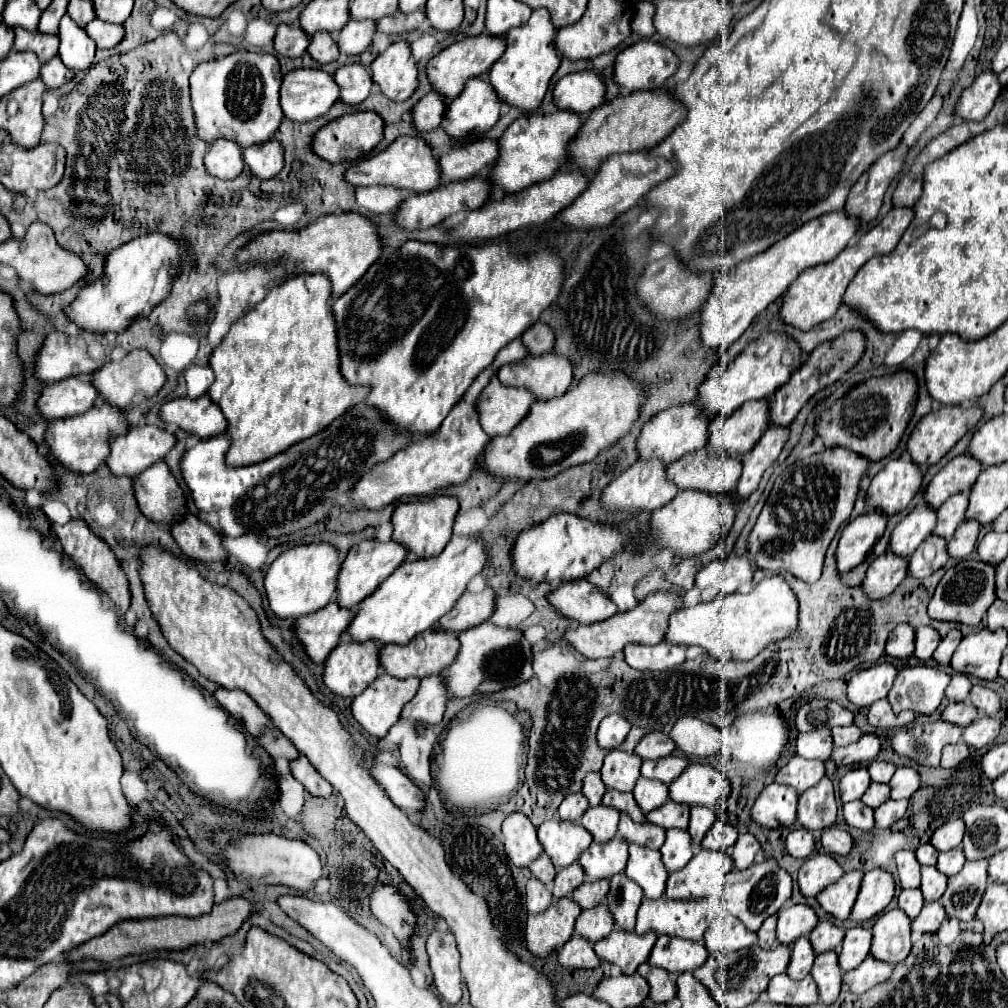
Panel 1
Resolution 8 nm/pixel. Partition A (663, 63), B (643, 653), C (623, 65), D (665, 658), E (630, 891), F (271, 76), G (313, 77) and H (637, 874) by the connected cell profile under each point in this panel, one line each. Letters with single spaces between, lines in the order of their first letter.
A C
B D
E
F
G
H

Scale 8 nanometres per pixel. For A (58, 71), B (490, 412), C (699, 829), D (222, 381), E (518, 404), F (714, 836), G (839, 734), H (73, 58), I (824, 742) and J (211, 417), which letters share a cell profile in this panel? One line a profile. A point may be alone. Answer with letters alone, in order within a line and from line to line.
A
B E
C
D
F
G
H
I
J

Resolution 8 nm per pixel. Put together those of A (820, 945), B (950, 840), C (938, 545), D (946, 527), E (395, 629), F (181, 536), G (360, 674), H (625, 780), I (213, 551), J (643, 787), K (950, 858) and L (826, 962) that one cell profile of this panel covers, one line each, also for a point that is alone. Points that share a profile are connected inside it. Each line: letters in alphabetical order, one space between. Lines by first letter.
A
B
C
D
E
F I
G
H
J
K
L

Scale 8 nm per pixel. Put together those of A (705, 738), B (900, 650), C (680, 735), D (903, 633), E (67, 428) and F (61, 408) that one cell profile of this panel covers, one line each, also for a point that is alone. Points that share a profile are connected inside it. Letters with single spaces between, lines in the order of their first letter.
A C
B D
E
F

